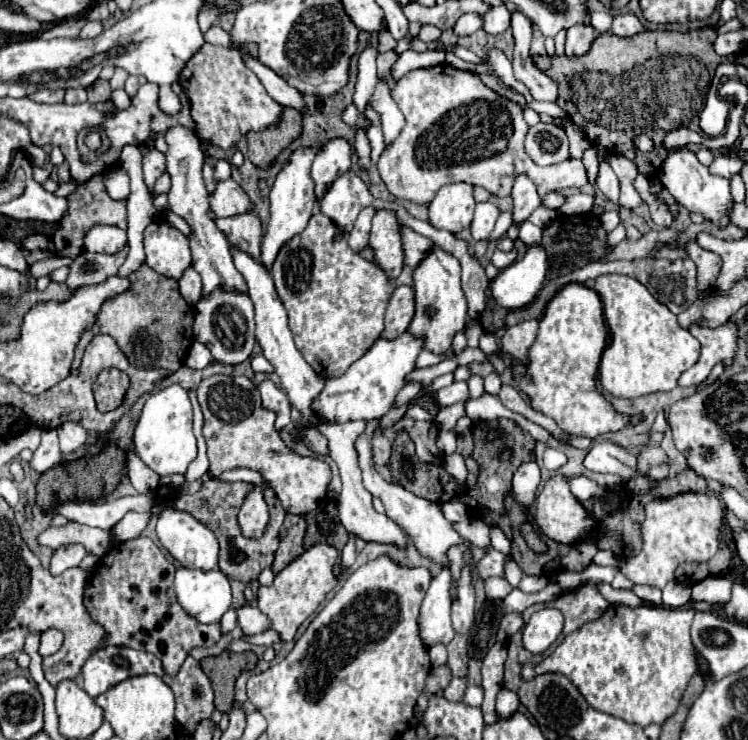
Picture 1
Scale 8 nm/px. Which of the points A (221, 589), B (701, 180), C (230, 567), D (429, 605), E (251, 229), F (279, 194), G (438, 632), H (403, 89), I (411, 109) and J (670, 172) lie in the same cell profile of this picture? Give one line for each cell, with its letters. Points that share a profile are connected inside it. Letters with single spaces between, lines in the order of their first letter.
A
B J
C
D G
E
F
H I

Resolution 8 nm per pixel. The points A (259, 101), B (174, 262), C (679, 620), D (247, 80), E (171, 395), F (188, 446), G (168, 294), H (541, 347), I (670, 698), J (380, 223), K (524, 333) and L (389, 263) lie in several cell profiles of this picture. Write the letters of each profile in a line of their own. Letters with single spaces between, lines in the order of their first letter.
A D
B
C I
E F
G
H
J L
K

